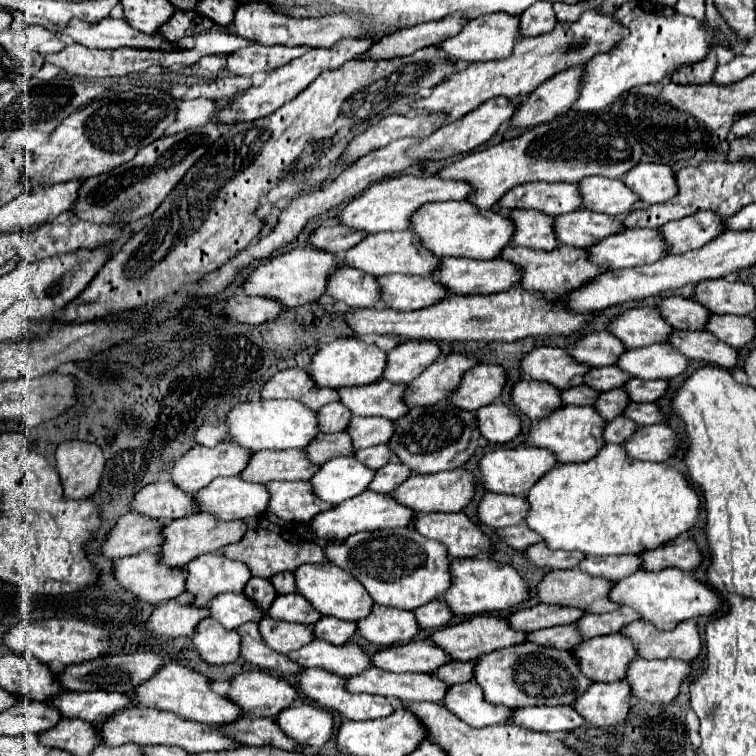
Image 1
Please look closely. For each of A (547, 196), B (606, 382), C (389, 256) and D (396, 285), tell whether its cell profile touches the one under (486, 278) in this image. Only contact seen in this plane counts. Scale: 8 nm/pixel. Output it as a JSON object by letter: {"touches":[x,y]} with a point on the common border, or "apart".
{"A":"apart","B":"apart","C":{"touches":[436,268]},"D":{"touches":[440,283]}}

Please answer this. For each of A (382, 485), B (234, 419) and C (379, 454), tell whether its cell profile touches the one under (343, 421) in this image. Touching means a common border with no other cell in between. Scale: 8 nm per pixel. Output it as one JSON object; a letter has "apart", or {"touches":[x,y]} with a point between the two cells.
{"A":"apart","B":{"touches":[318,422]},"C":"apart"}

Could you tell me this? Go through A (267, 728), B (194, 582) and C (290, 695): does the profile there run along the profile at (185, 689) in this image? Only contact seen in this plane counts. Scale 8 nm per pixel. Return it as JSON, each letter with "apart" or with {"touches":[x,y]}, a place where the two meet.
{"A":{"touches":[233,722]},"B":"apart","C":{"touches":[236,703]}}

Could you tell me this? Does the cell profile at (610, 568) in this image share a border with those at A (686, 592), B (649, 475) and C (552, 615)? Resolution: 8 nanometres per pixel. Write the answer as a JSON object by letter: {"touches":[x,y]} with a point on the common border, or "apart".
{"A":{"touches":[628,576]},"B":{"touches":[613,555]},"C":"apart"}

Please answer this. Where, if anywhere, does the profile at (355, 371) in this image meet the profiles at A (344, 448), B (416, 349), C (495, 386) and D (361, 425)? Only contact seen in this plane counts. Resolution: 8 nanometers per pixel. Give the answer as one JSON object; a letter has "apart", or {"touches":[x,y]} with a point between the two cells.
{"A":"apart","B":{"touches":[386,365]},"C":"apart","D":"apart"}

